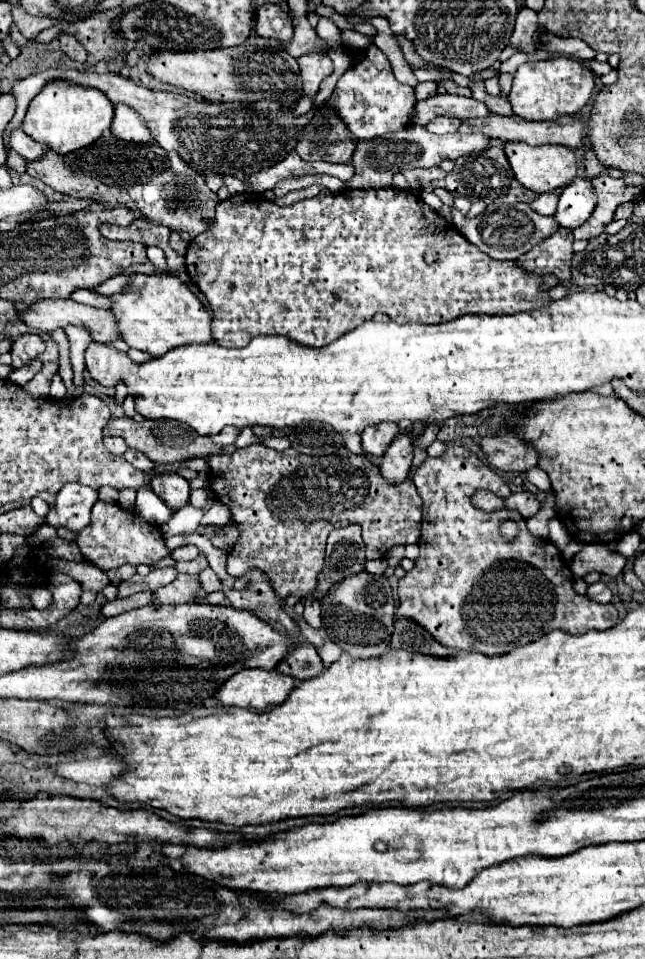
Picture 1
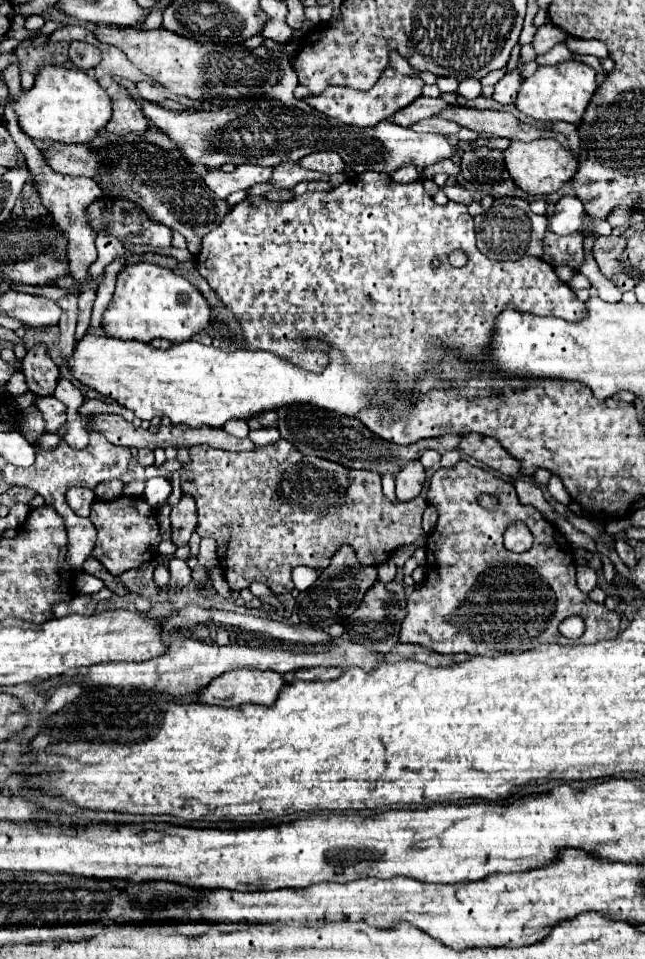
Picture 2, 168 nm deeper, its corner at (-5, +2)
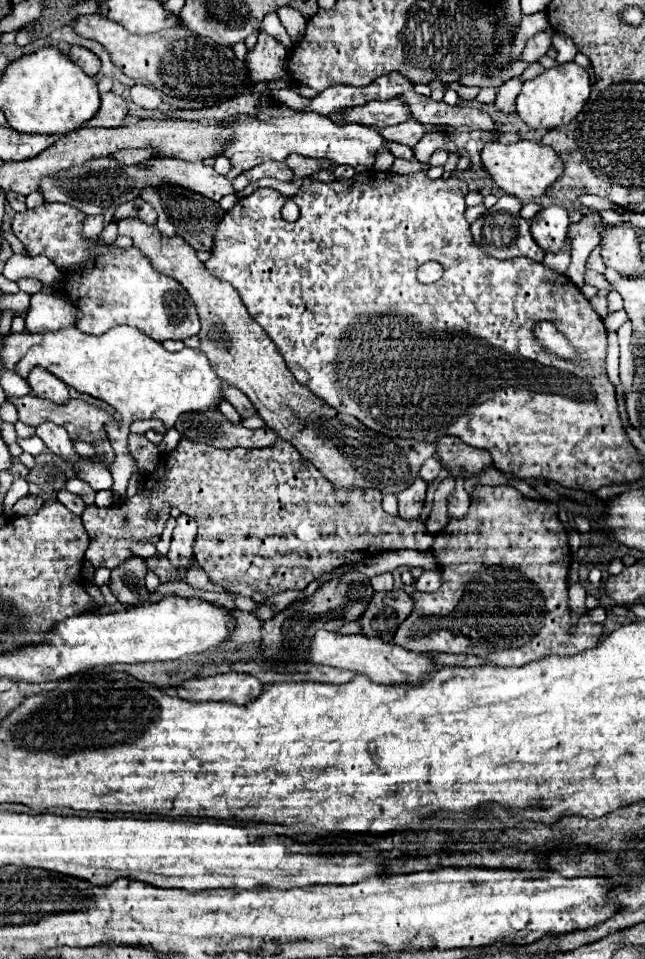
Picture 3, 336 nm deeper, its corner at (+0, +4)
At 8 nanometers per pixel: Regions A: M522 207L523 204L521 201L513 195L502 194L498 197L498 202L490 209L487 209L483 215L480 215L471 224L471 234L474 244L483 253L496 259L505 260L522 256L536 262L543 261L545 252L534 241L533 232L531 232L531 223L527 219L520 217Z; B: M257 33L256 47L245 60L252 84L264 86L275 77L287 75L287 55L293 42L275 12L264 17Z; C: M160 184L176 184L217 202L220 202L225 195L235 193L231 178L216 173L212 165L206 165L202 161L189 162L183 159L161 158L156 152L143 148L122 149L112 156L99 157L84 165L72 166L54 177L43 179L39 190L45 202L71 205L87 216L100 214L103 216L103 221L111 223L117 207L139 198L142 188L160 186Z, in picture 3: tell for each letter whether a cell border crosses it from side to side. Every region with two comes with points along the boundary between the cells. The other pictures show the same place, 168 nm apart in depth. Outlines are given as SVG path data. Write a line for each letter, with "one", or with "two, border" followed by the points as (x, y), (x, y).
A: one
B: two, border (261, 28), (275, 38), (288, 49)
C: two, border (110, 156), (121, 164), (129, 165), (143, 163), (151, 157), (156, 157)

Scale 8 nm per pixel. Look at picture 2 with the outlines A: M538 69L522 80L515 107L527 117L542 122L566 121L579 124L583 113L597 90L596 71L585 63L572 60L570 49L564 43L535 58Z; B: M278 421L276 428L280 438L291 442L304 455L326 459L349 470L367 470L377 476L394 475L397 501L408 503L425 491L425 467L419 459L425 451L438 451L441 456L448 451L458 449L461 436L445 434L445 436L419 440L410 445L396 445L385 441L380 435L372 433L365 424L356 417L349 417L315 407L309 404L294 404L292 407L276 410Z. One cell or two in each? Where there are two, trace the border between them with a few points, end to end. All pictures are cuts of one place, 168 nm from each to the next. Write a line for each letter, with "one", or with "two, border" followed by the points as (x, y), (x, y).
A: two, border (571, 60), (562, 60), (555, 64), (538, 66)
B: two, border (418, 460), (409, 461), (394, 476)

